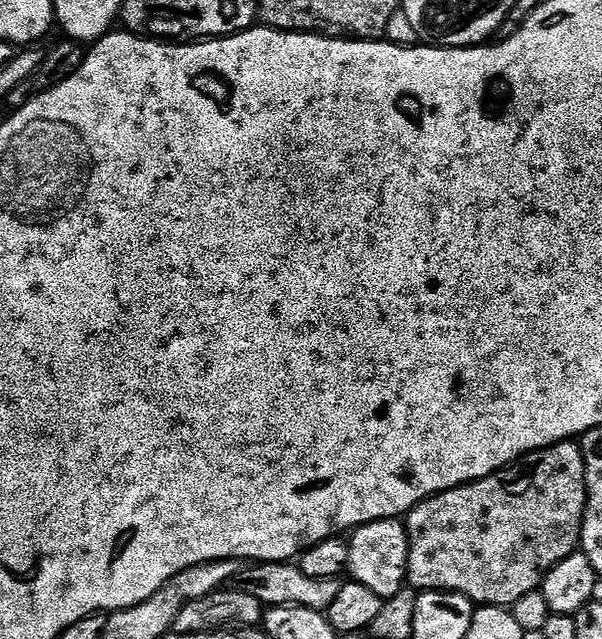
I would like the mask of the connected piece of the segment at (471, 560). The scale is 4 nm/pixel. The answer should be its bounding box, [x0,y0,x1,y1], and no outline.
[405,440,586,608]

